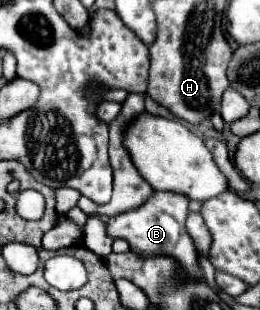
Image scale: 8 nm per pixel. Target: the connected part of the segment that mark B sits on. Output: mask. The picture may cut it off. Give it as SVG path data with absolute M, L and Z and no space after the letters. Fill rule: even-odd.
M154 192L154 196L148 200L148 204L144 204L142 208L124 212L122 216L114 216L108 220L108 232L112 238L124 238L130 244L130 250L138 256L170 256L178 262L180 272L186 280L204 280L202 268L198 264L198 250L190 238L190 234L186 232L186 216L188 216L188 200L186 196L174 196L170 192Z

